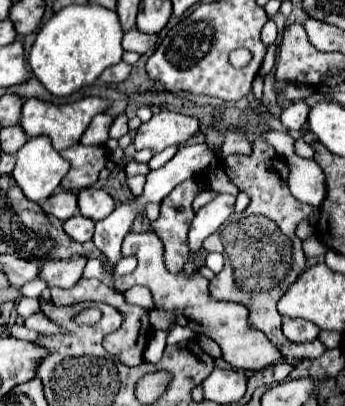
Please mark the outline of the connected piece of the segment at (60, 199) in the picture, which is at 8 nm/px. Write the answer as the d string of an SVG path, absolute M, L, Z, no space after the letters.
M57 192L57 194L53 194L53 196L49 196L43 204L41 204L41 208L47 212L47 214L51 214L51 216L55 216L55 218L59 218L61 222L65 222L67 218L71 218L73 214L77 214L77 196L73 194L73 192Z

